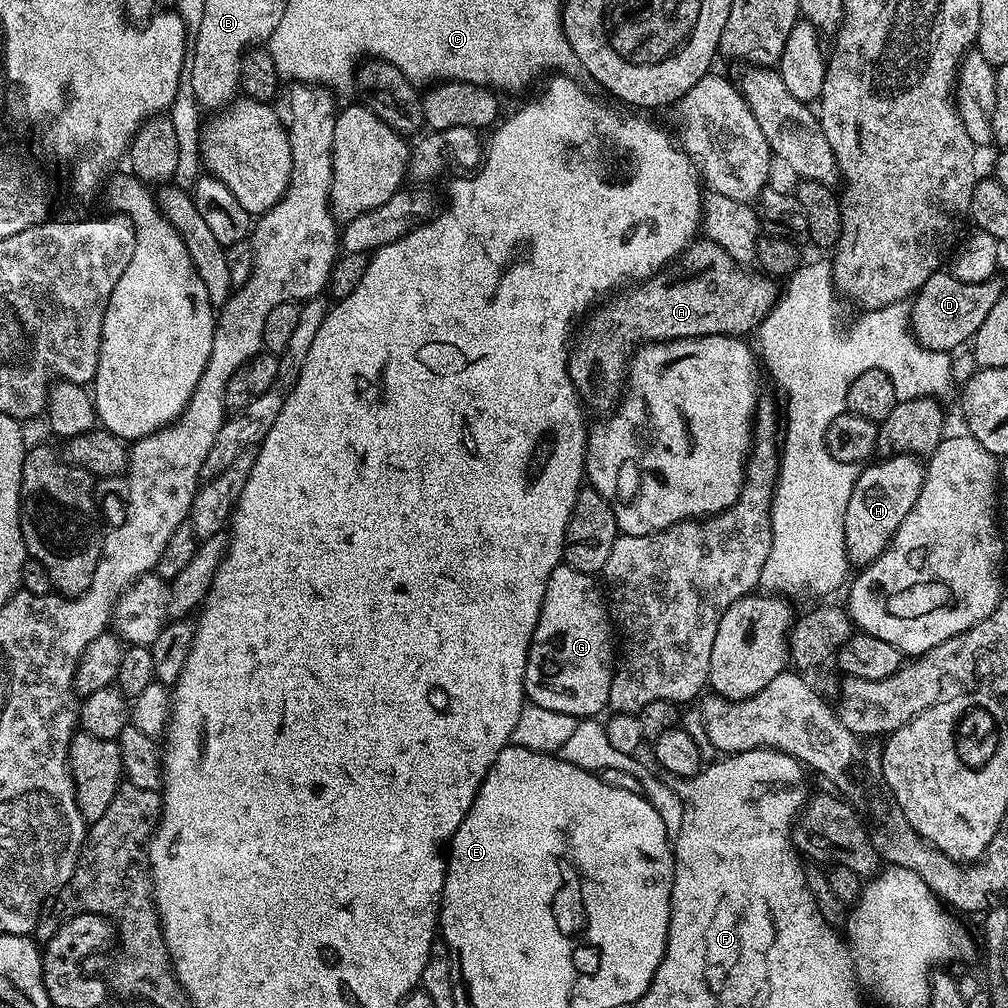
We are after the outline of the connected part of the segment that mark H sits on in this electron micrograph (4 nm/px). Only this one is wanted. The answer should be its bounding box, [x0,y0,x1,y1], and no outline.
[844,456,926,566]

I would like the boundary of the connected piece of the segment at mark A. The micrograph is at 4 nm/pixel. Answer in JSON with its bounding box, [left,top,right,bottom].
[568,238,778,413]

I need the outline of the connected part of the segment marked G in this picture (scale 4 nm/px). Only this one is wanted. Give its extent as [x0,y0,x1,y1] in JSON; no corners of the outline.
[524,562,614,718]

